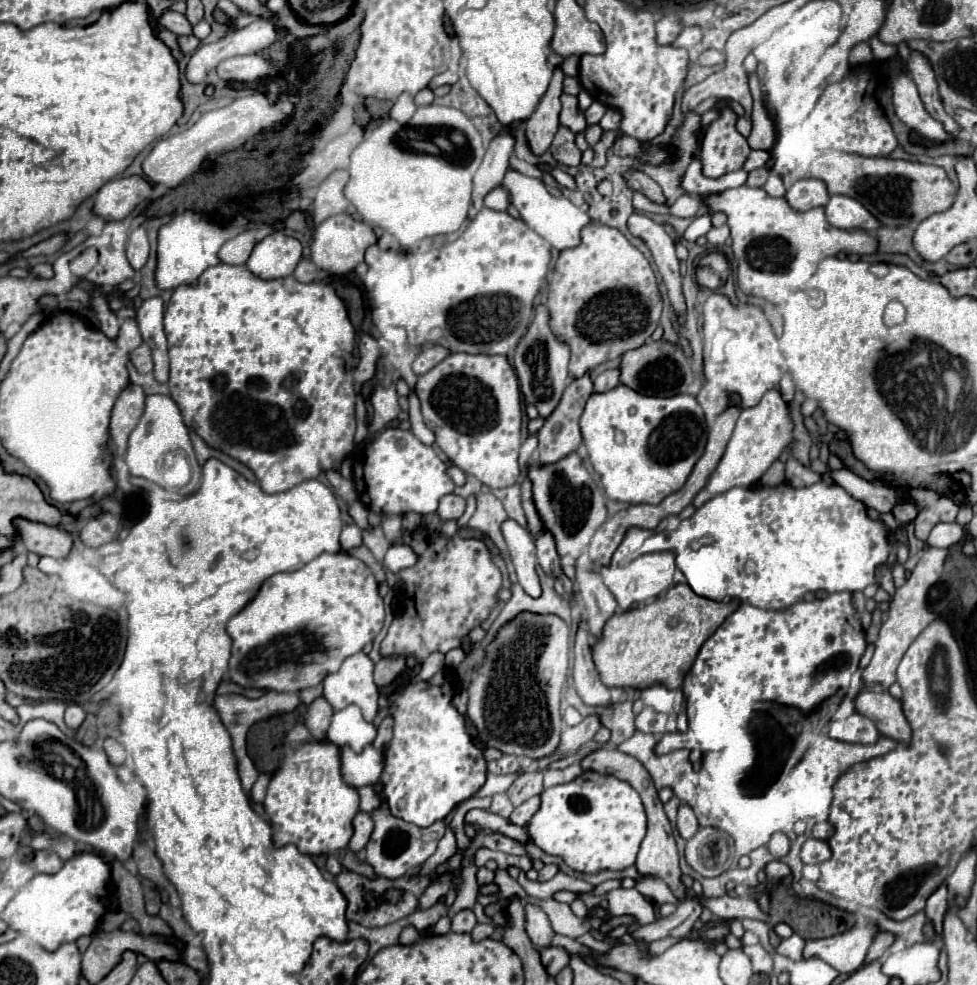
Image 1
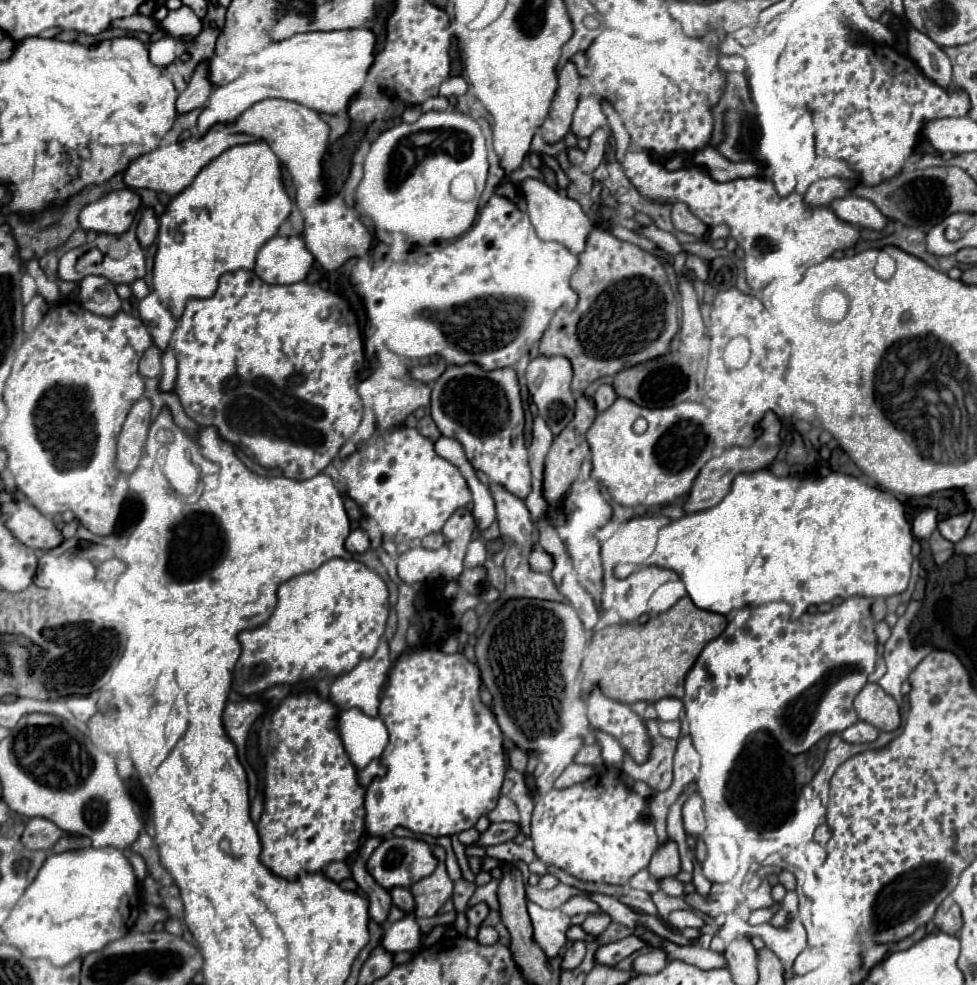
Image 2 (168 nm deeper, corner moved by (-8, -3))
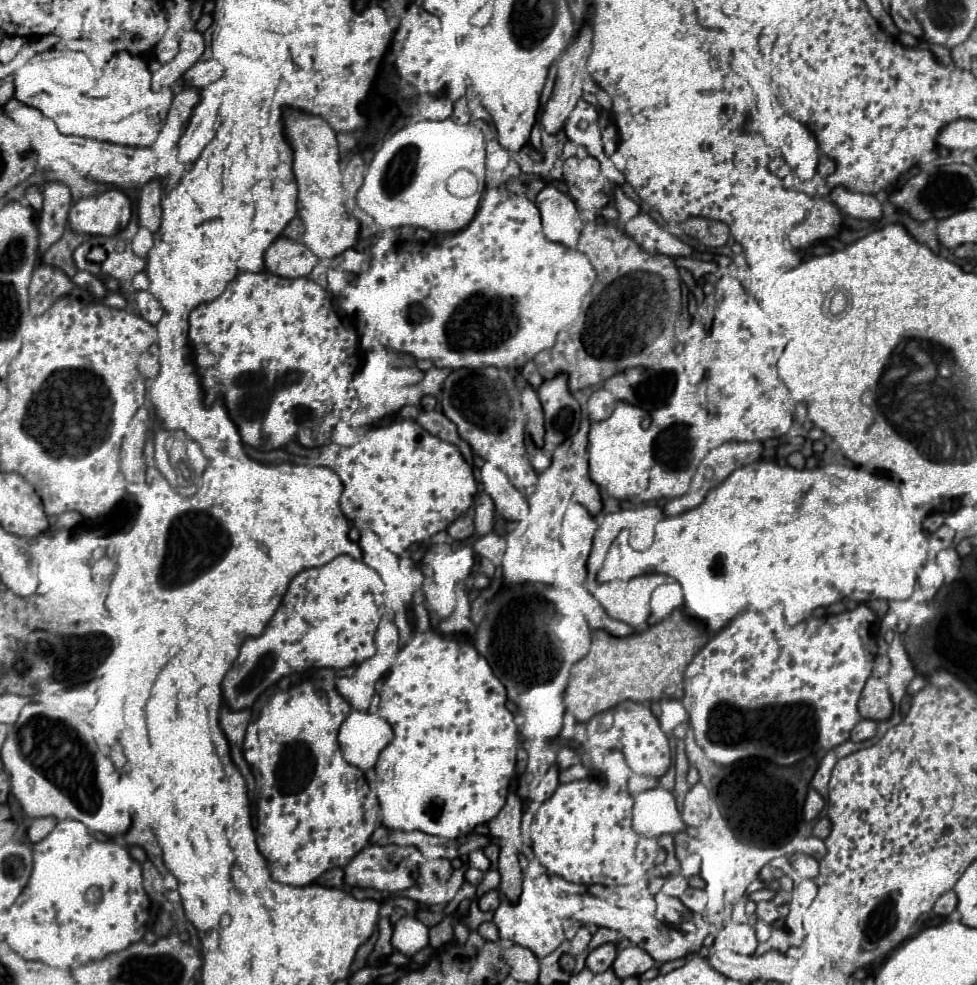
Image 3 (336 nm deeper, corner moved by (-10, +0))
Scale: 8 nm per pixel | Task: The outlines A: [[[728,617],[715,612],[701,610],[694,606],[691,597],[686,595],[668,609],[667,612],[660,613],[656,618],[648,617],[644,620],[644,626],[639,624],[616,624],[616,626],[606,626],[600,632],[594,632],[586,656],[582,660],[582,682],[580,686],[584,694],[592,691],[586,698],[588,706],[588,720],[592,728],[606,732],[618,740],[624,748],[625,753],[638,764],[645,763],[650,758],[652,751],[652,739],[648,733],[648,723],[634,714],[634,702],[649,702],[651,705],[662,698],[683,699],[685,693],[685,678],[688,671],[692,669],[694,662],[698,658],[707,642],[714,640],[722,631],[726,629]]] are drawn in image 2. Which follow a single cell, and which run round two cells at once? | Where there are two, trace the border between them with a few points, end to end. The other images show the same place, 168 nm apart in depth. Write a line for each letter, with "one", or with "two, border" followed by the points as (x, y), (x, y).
A: two, border (590, 690), (596, 687), (608, 697), (629, 704), (632, 707)

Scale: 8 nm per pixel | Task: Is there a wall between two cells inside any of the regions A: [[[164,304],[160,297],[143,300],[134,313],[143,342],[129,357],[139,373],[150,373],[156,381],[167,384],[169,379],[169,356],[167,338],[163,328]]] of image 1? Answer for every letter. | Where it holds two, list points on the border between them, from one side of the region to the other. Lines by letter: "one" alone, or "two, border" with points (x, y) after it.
A: two, border (143, 342), (149, 346), (151, 351), (153, 371)

